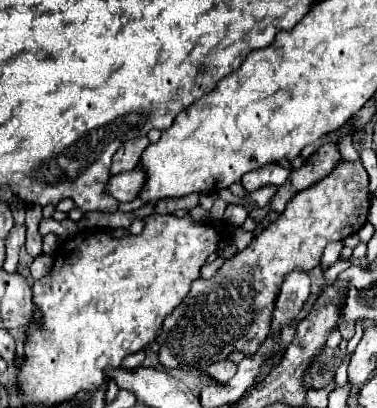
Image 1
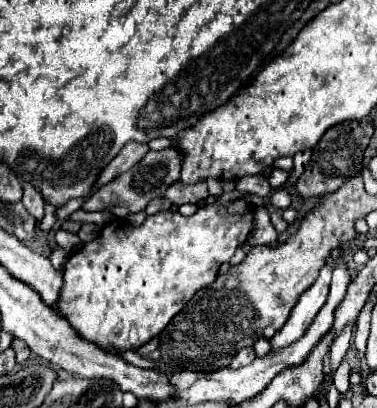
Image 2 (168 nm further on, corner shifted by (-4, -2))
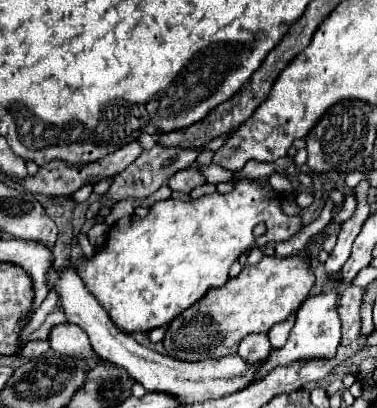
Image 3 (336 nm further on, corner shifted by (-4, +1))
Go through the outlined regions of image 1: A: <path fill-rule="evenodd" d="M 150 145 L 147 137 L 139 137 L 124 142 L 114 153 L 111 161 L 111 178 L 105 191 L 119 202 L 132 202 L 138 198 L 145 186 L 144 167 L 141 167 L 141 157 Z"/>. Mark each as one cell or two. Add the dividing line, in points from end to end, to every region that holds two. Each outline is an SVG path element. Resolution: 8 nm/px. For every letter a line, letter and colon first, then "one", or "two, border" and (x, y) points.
A: two, border (140, 163), (128, 171), (111, 175)

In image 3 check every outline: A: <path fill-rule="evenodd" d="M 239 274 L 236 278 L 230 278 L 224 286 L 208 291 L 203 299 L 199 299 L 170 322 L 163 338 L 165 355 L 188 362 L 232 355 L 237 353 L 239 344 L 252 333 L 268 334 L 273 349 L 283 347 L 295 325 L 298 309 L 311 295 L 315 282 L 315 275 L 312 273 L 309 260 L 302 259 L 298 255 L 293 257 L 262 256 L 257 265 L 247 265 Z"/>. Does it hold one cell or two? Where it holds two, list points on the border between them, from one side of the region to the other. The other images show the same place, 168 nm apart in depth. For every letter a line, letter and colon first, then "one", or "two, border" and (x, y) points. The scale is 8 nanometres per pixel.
A: two, border (296, 313), (293, 312), (284, 320), (280, 320), (267, 333)

